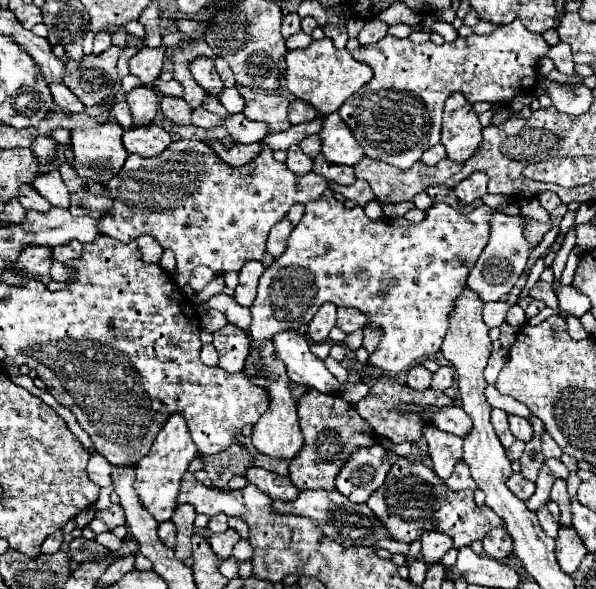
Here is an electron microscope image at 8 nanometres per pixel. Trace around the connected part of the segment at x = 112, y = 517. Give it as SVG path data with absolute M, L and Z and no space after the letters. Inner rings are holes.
M112 504L104 512L96 512L96 516L100 516L110 530L114 530L120 524L126 524L126 516L124 516L124 510L122 510L120 504Z

